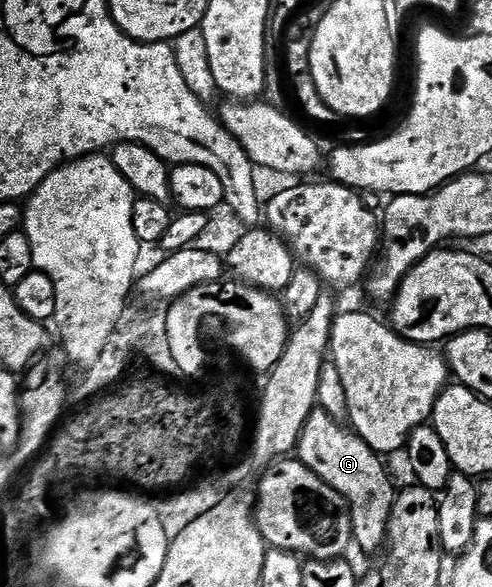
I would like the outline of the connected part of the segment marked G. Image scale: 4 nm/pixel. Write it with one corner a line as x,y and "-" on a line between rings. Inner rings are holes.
319,407
303,424
297,446
297,460
345,498
351,514
354,544
360,545
367,553
375,553
378,549
380,552
387,543
389,515
397,496
397,488
383,466
384,458
374,453
369,443
365,443
365,439
361,439
354,429

